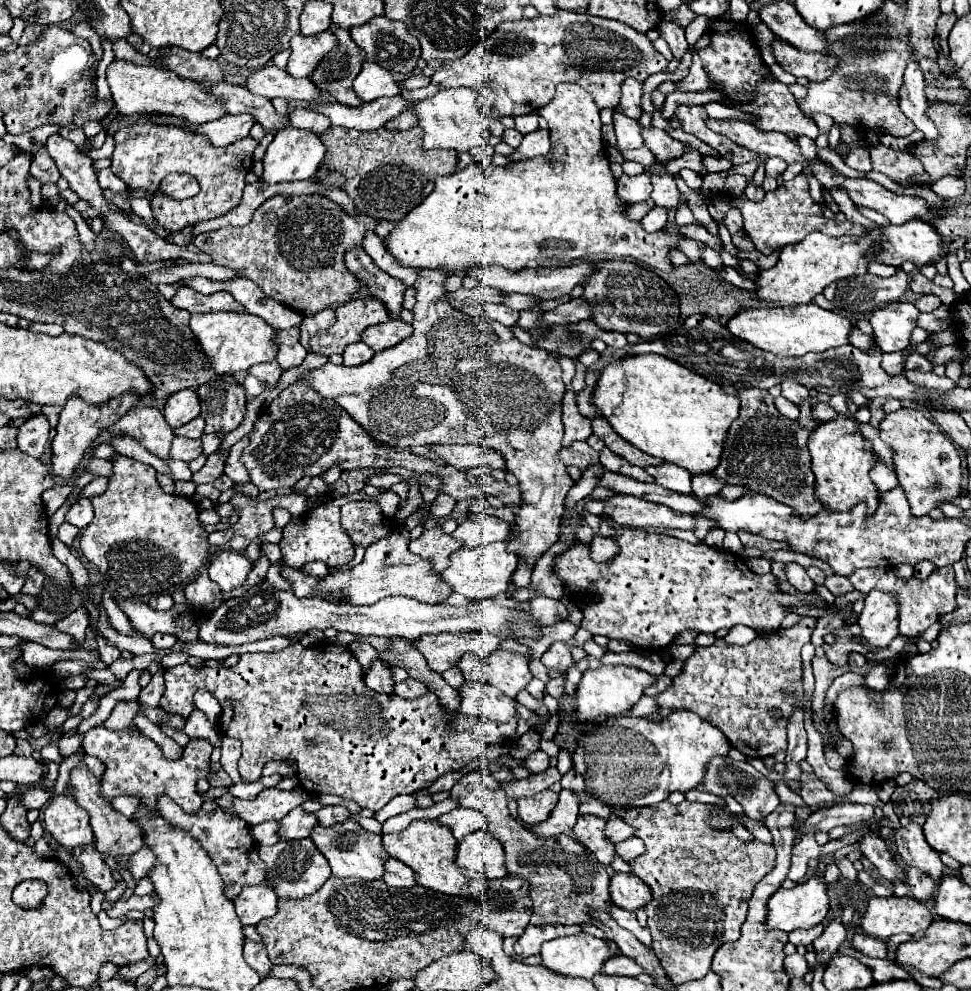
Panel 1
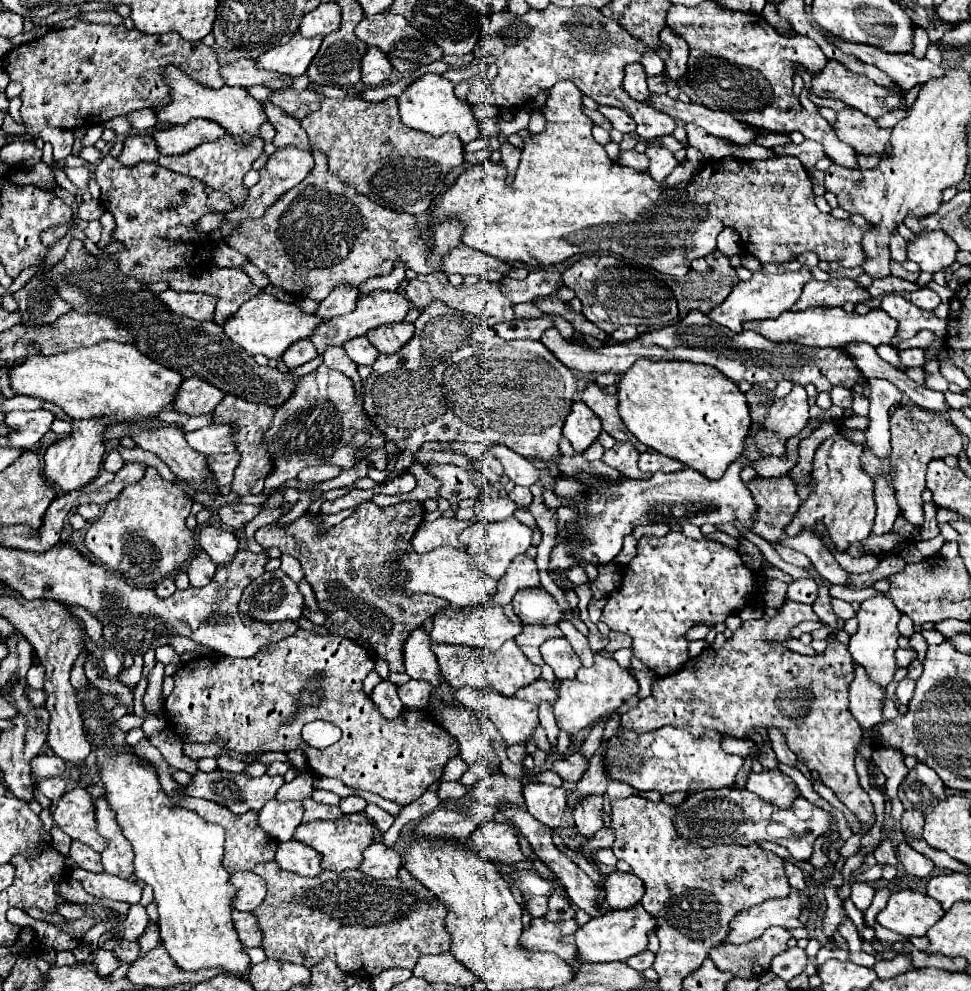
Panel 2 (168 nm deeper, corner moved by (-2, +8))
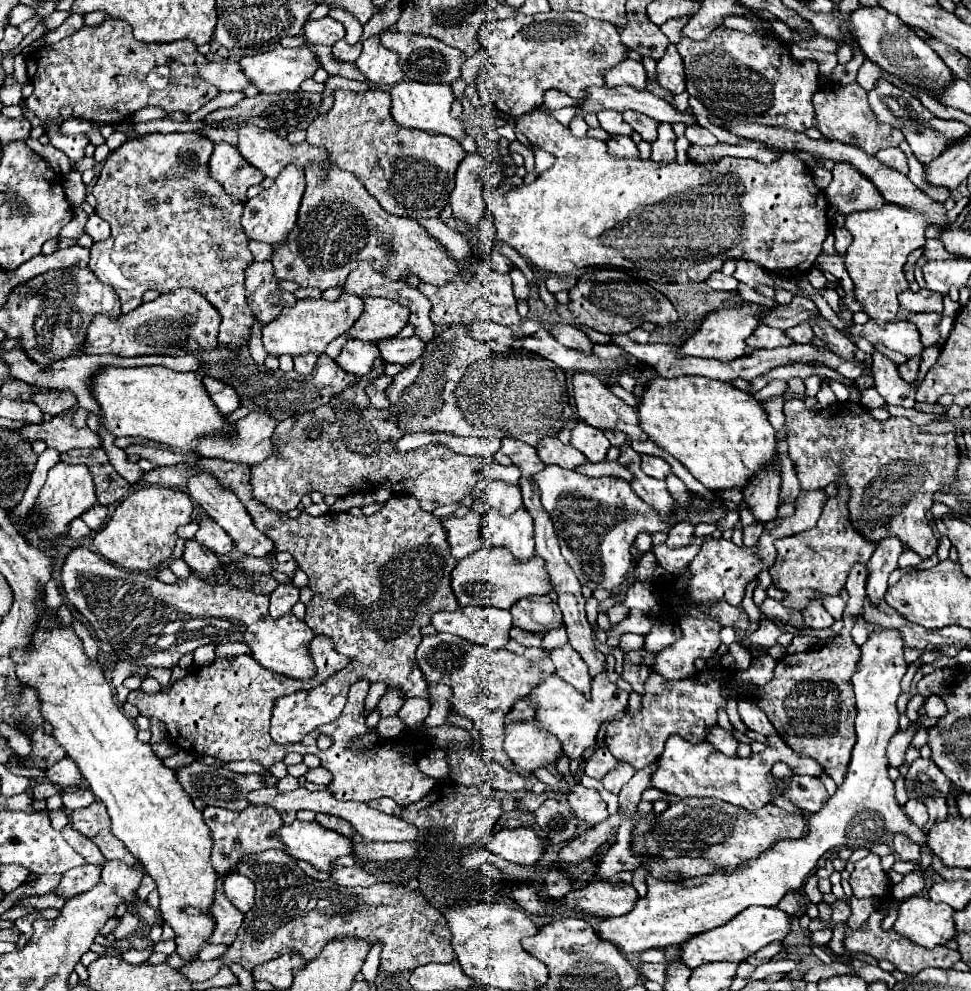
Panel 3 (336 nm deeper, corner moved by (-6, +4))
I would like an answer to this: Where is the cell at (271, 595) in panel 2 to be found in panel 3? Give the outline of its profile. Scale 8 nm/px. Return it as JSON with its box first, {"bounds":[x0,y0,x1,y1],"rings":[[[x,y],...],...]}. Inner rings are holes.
{"bounds":[269,583,299,619],"rings":[[[279,583],[277,589],[271,593],[269,615],[273,619],[279,619],[279,617],[291,613],[291,609],[297,601],[299,601],[299,589],[293,583]]]}

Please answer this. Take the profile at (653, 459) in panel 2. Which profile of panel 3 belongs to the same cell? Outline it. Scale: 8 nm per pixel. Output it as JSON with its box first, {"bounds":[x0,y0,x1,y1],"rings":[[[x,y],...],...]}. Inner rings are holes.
{"bounds":[641,455,671,479],"rings":[[[643,455],[641,457],[641,469],[645,471],[645,475],[651,475],[655,479],[667,479],[667,475],[671,473],[671,465],[659,457],[651,457],[651,455]]]}

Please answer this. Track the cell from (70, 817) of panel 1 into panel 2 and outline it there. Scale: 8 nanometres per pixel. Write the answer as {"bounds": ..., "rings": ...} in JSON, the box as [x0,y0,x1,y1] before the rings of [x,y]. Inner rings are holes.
{"bounds":[53,787,107,853],"rings":[[[77,787],[63,795],[63,799],[53,809],[53,819],[71,839],[83,841],[93,851],[101,853],[107,847],[105,839],[97,833],[95,807],[87,789]]]}

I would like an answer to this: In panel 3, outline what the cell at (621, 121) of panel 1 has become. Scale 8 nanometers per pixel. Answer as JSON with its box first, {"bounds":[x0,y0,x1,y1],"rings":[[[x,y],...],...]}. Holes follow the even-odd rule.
{"bounds":[597,111,633,135],"rings":[[[601,111],[601,113],[597,113],[597,119],[599,119],[601,127],[611,135],[631,135],[633,133],[631,125],[625,123],[621,113],[617,113],[617,111]]]}

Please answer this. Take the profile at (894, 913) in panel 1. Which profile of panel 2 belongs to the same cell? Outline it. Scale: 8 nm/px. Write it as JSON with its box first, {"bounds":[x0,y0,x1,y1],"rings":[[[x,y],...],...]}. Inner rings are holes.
{"bounds":[877,889,943,937],"rings":[[[903,889],[889,897],[887,907],[877,915],[881,927],[903,937],[923,937],[943,917],[943,907],[929,895]]]}

